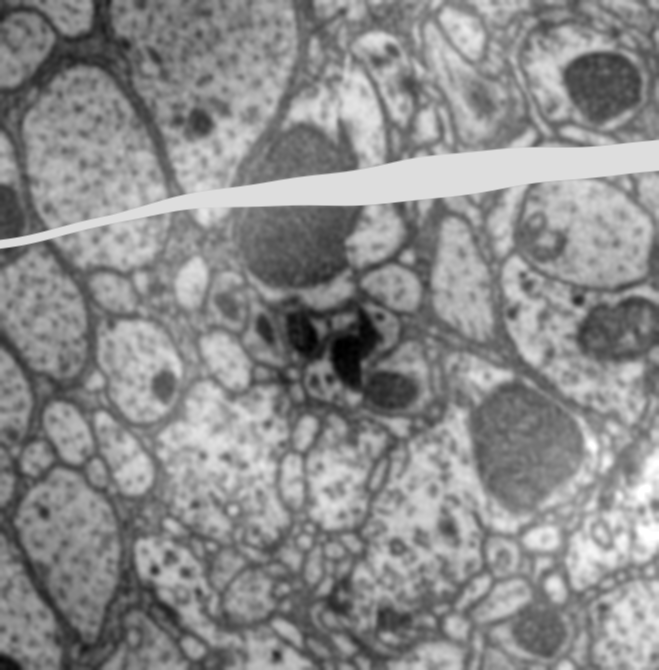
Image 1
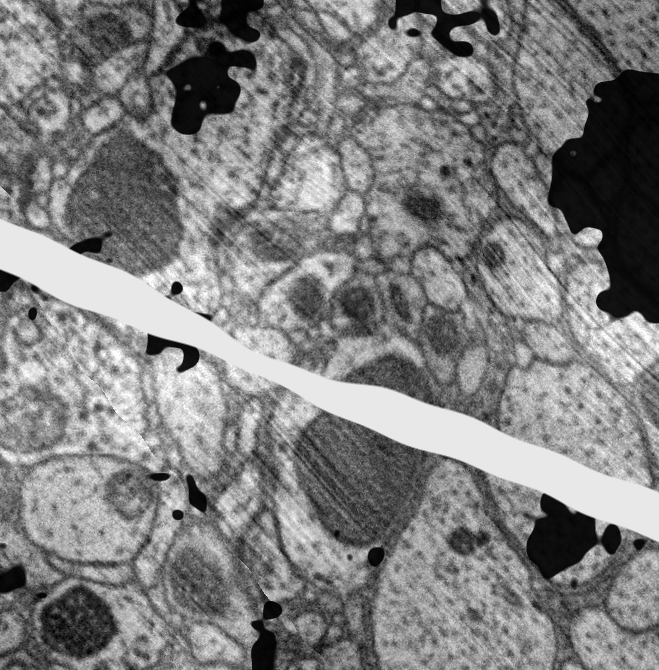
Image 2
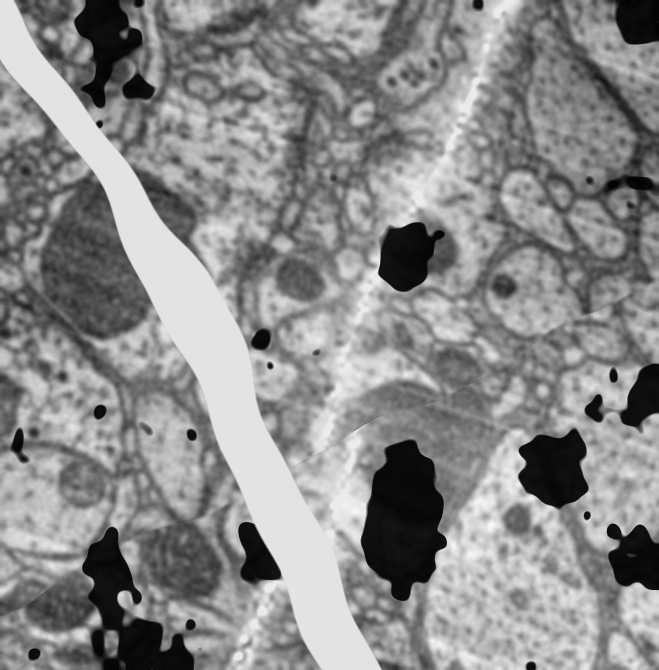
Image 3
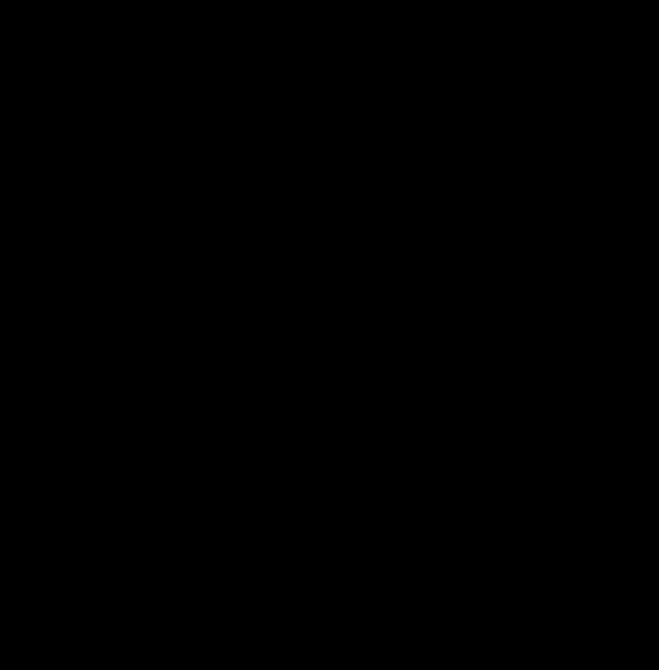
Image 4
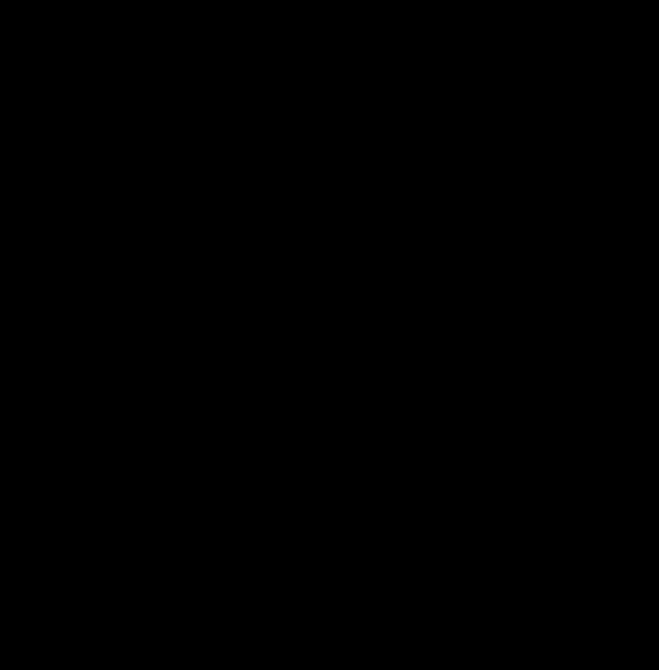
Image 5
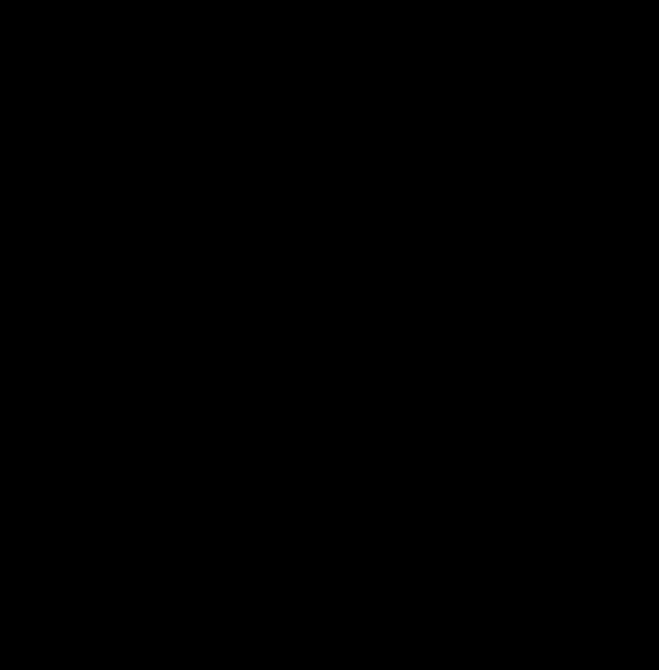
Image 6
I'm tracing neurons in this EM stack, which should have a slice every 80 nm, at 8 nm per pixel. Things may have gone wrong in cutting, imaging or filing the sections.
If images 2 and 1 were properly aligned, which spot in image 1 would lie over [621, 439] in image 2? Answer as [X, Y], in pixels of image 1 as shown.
[49, 180]

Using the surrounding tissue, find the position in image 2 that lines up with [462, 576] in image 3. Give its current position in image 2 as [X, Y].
[411, 596]

